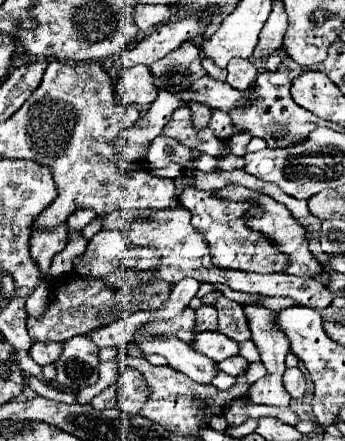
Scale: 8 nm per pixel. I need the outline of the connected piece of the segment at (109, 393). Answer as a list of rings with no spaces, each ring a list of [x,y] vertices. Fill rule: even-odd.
[[[114,382],[112,386],[108,386],[106,390],[102,390],[98,396],[92,398],[90,406],[96,410],[106,410],[106,408],[116,408],[118,400],[116,400],[116,392],[118,392],[118,382]]]

